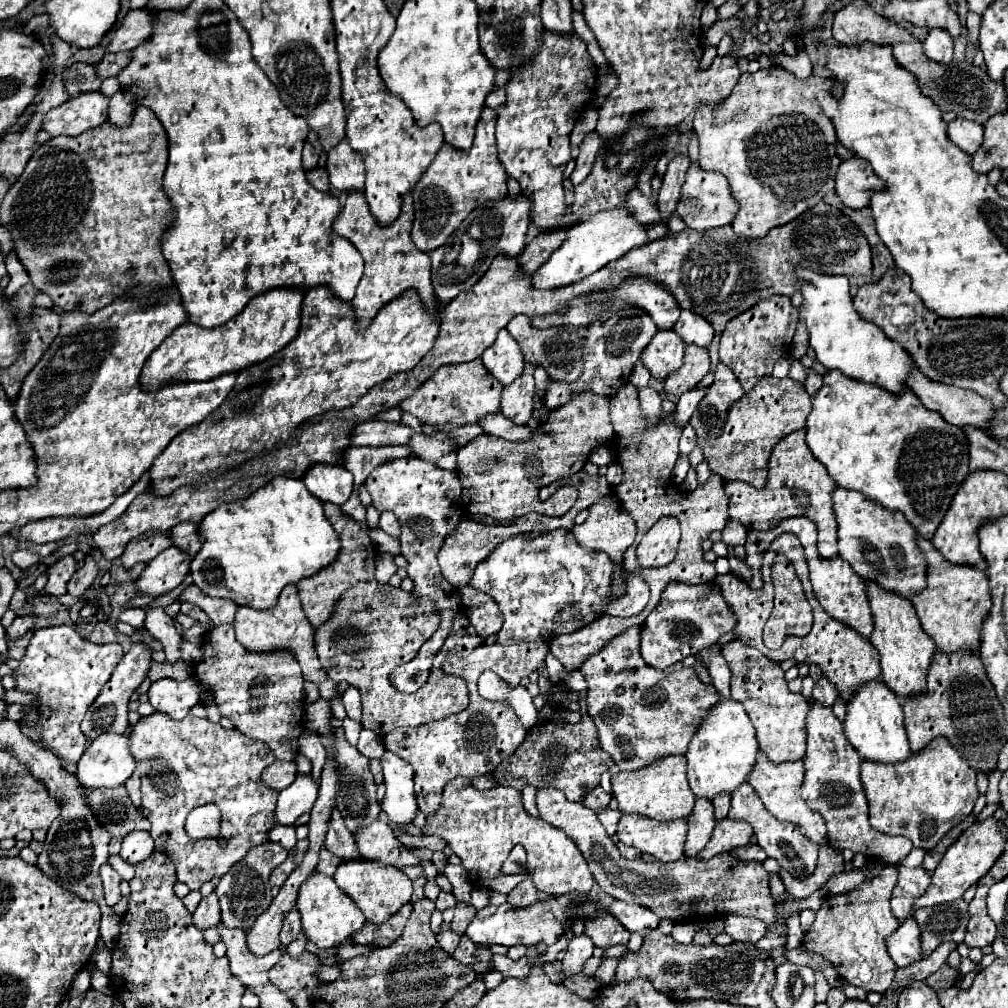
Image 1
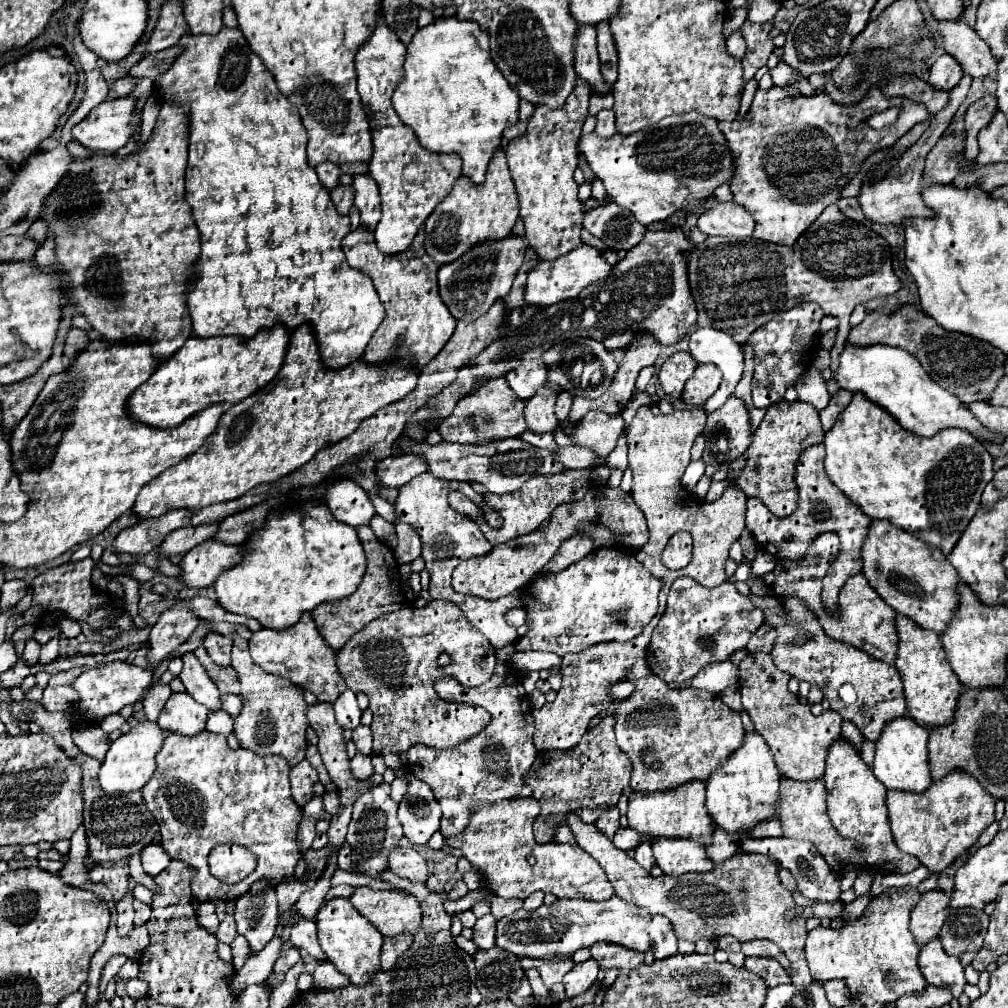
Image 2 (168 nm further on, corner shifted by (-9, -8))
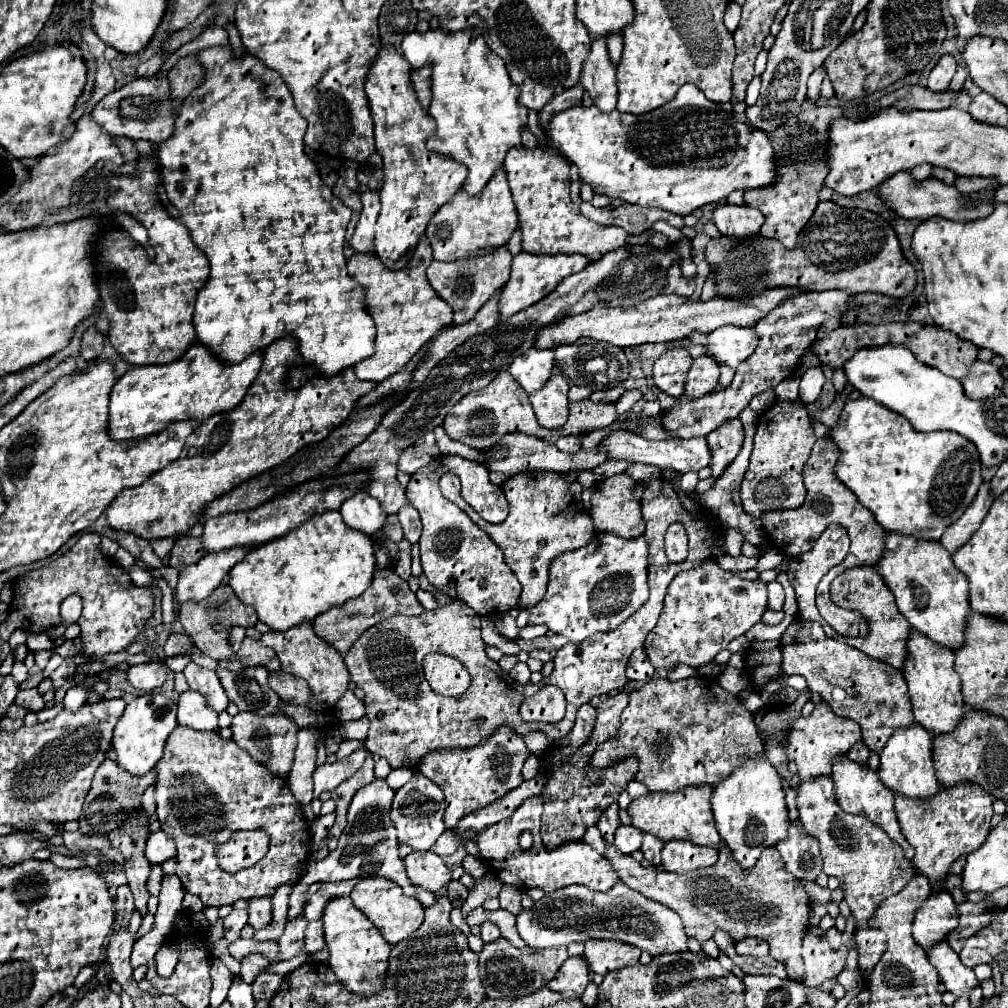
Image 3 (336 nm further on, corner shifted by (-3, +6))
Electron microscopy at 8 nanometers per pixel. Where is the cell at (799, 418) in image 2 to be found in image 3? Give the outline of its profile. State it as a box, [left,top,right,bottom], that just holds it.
[740,402,816,518]

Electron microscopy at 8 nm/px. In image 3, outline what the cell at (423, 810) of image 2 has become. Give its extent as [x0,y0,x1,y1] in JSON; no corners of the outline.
[390,776,446,852]

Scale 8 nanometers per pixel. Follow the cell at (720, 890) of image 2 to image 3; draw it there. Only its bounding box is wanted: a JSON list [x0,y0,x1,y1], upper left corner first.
[606,844,810,978]

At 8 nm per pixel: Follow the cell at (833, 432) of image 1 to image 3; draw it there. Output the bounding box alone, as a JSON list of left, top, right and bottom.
[830,396,982,542]

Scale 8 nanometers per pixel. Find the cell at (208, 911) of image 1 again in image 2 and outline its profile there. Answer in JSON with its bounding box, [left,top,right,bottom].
[216,914,238,944]

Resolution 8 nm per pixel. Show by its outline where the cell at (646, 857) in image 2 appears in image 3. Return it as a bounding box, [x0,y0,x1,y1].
[642,834,662,868]

